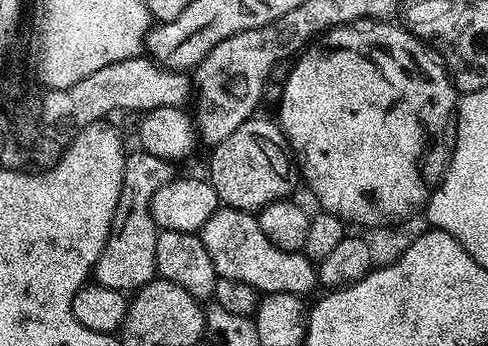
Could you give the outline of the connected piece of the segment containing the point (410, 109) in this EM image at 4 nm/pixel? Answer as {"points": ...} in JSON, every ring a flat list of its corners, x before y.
{"points":[[393,21,347,23,343,27,334,27,333,30,324,32,324,39,325,44,321,48,310,46,302,50,296,60,298,63,290,69,289,76,285,79,285,88,281,91,281,119,279,118,281,132,285,134,285,139,289,142,300,174,304,182,305,179,309,182,310,193,317,198,316,206,320,210,339,217,346,224,358,223,359,226,365,227,364,229,393,225,409,218,410,215,418,214,428,204,434,187,440,183,451,154,451,139,450,136,448,139,445,134,448,131,450,134,451,120,455,115,459,95,445,69,445,64,441,62,432,47,415,38,404,26,396,27]]}

